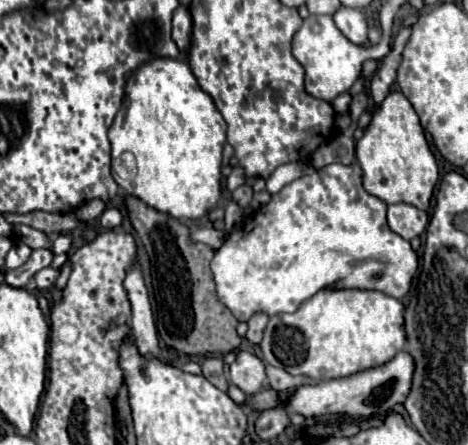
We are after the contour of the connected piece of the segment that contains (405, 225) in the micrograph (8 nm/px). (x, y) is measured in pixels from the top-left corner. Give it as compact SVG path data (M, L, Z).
M395 203L395 205L389 205L387 209L387 223L391 231L395 231L397 235L409 241L413 237L419 237L425 231L429 223L429 215L413 205Z

